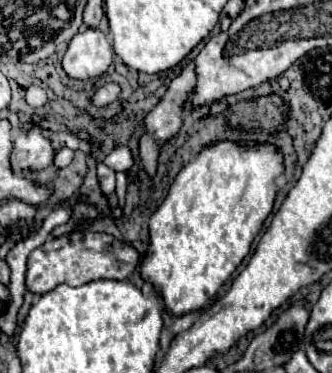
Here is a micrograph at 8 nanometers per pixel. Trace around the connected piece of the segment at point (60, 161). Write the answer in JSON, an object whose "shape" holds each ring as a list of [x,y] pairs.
{"shape":[[[64,147],[56,151],[54,164],[57,168],[62,169],[68,166],[74,157],[74,151]]]}

